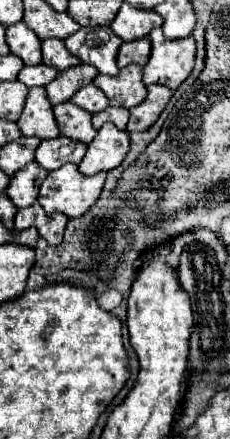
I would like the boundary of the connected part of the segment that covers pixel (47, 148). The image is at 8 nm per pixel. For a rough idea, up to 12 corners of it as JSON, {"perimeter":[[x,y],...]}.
{"perimeter":[[65,136],[43,140],[35,162],[47,172],[79,164],[85,144]]}

